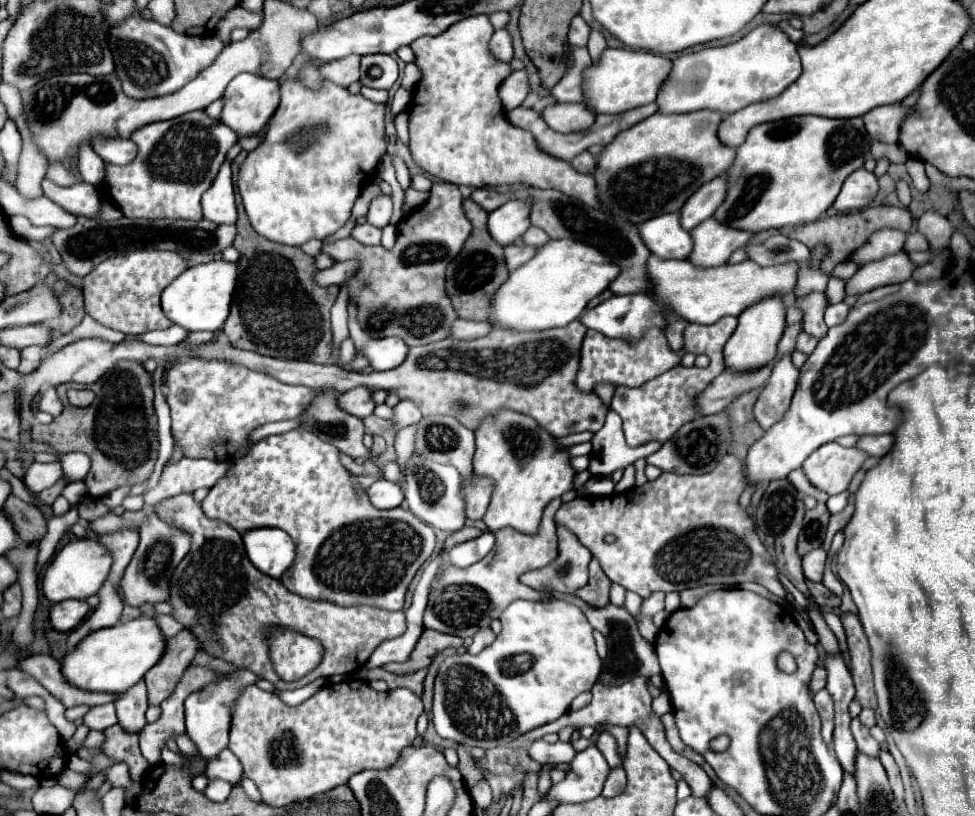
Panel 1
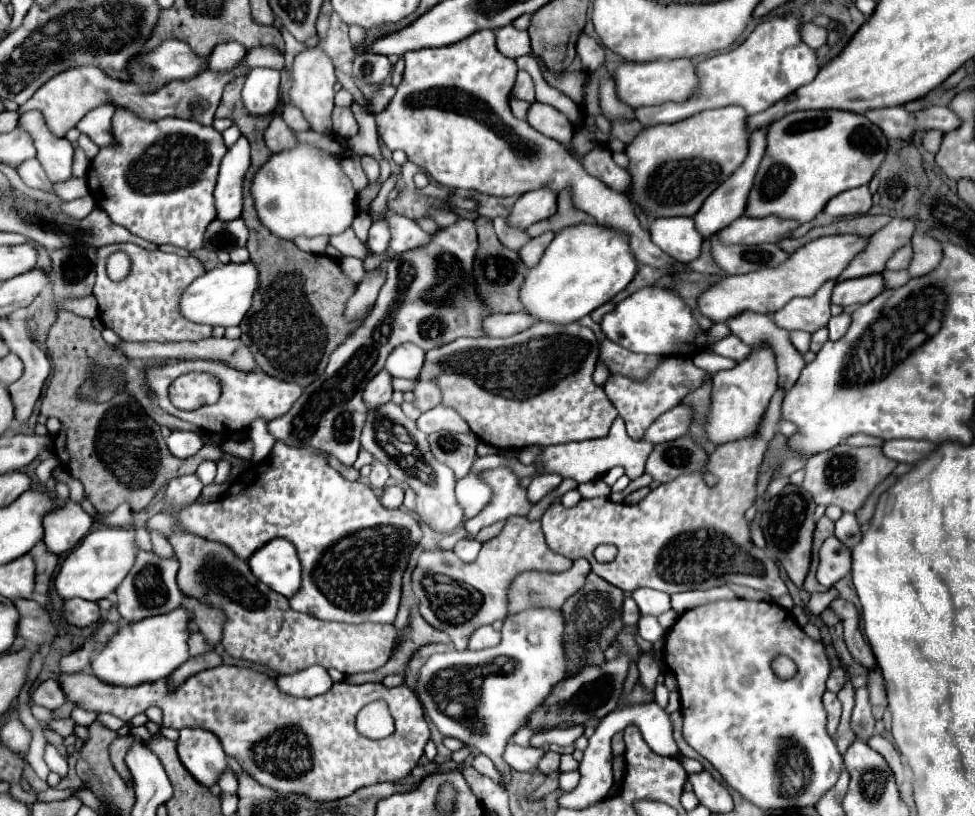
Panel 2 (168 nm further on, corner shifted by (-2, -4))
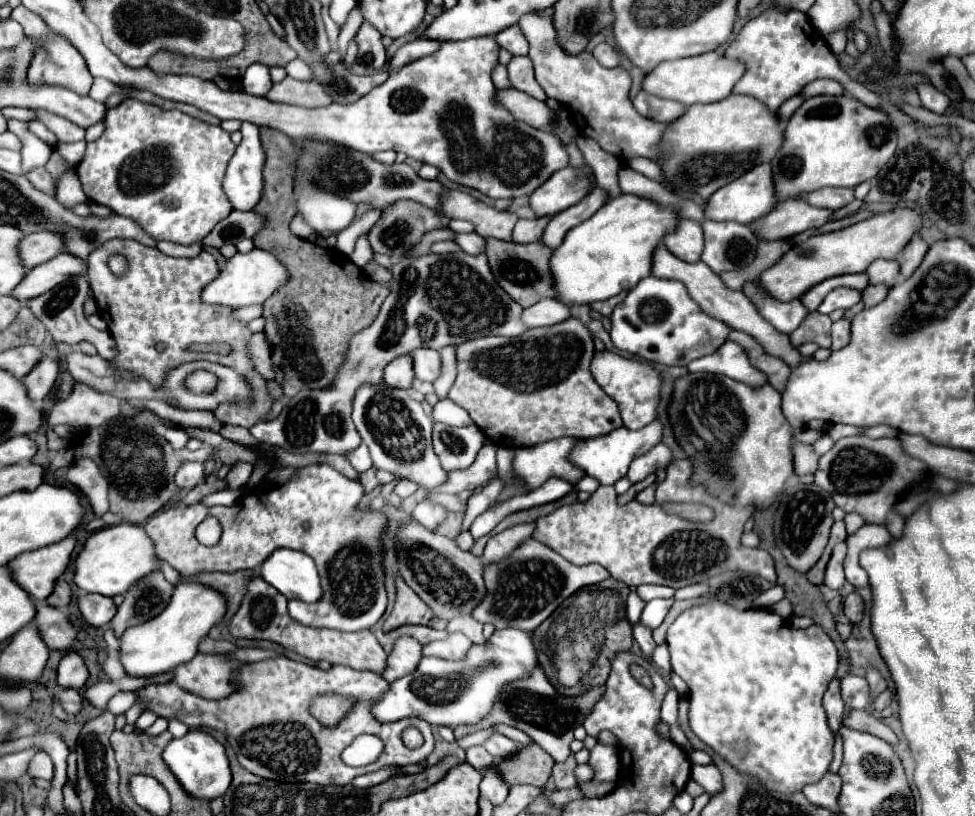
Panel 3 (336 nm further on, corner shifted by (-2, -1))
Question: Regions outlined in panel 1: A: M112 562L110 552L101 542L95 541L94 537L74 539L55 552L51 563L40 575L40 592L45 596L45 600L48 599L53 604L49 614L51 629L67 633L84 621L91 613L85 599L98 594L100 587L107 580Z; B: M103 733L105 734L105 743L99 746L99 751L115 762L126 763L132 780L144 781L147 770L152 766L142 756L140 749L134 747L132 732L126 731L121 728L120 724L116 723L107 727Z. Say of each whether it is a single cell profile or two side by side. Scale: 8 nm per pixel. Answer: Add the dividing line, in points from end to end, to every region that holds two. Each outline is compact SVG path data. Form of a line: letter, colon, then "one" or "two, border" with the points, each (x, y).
A: two, border (85, 600), (69, 598), (53, 604)
B: one

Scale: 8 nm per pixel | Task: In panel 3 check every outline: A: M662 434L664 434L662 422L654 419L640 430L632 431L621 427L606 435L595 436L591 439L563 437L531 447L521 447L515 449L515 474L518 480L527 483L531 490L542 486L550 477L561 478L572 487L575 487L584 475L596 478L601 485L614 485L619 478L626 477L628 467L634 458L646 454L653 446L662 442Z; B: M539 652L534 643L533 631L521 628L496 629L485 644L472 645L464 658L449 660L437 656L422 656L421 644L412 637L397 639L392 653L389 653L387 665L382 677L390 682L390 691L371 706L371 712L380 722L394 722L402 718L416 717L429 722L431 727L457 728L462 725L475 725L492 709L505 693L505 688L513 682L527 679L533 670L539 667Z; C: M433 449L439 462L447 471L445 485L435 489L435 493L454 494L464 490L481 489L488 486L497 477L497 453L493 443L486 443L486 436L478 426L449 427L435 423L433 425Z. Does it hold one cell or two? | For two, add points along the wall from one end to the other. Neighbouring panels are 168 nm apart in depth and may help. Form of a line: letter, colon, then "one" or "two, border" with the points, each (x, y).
A: two, border (579, 439), (570, 452), (571, 460), (585, 474)
B: two, border (422, 656), (411, 672), (394, 679), (390, 683)
C: two, border (485, 442), (469, 466), (447, 472)

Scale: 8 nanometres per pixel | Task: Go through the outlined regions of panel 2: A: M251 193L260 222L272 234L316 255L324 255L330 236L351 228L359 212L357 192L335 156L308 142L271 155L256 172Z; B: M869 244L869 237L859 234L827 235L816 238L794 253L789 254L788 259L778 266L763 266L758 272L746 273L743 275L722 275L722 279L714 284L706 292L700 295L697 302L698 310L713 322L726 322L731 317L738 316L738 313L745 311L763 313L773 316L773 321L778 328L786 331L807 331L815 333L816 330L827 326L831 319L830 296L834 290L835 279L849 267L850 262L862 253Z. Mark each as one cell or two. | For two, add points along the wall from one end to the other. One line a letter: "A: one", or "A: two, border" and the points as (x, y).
A: two, border (329, 237), (325, 234), (315, 237), (302, 235), (293, 240)
B: two, border (834, 280), (827, 280), (809, 296), (795, 296), (773, 315)

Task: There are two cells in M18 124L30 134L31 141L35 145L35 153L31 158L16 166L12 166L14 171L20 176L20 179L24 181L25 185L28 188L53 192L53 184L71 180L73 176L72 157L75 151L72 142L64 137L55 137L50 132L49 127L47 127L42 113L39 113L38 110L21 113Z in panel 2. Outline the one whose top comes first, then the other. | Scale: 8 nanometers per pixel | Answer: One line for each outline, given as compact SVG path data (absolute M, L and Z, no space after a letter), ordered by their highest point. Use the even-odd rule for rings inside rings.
M38 110L21 113L18 124L30 134L35 145L33 156L38 158L49 181L55 184L71 180L75 151L72 142L64 137L55 137Z
M32 156L28 160L12 167L28 188L35 188L44 192L53 192L53 183L49 181L38 158Z

